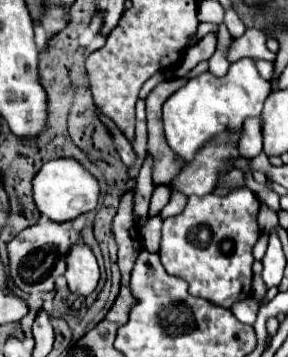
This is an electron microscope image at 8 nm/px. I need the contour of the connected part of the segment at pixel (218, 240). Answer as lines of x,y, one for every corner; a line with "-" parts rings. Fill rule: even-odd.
249,189
233,191
225,197
219,195
205,195
205,197
191,197
187,201
187,207
175,215
163,221
163,237
161,237
161,249
159,257
169,275
183,277
189,283
189,293
195,297
203,297
207,301
213,301
225,309
229,309
235,301
251,297
251,281
253,281
253,245
259,239
259,225
257,225
257,211
259,211
259,199

